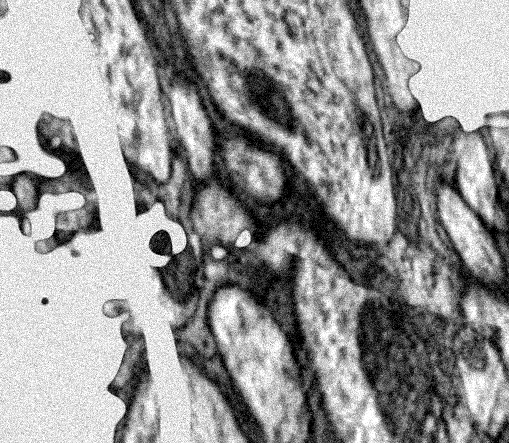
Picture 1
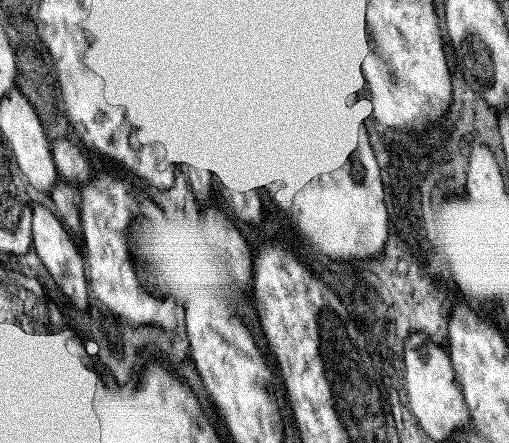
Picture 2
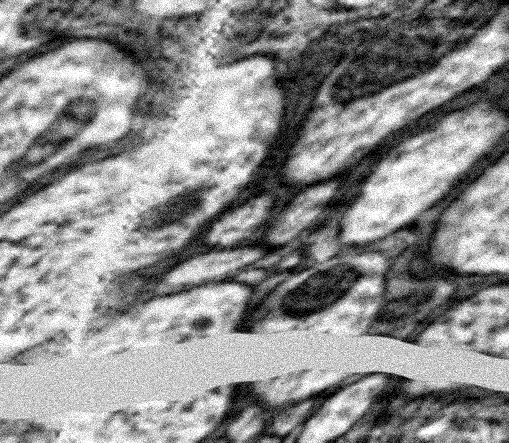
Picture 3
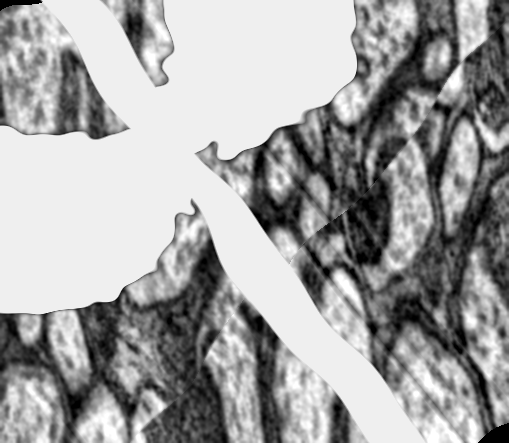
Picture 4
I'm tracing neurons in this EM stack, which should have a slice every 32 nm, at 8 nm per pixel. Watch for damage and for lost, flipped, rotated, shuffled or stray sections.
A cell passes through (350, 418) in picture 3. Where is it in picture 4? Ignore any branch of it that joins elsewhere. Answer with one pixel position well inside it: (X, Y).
(459, 170)

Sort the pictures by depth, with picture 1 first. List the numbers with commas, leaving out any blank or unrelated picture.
1, 2, 4, 3

